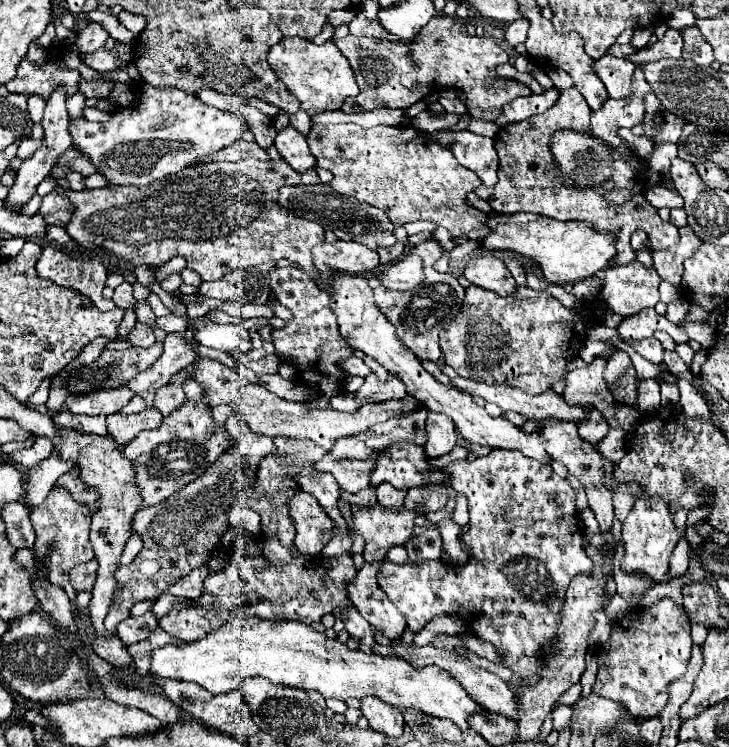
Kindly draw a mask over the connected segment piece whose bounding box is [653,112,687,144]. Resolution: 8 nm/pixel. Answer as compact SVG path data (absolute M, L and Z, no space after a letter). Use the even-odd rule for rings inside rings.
M667 112L667 114L665 114L665 124L661 126L661 130L659 130L657 136L653 138L653 142L655 142L655 144L679 142L679 136L681 136L685 124L687 124L687 120L683 120L681 116L675 116L675 114Z

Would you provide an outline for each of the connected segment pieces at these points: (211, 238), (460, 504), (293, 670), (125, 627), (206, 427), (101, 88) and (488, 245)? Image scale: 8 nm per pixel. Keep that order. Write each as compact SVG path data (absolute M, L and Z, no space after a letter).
M241 140L241 162L211 162L211 164L195 164L181 170L175 176L167 176L149 186L105 186L95 190L73 192L61 186L55 186L57 194L65 194L73 204L71 220L65 224L67 234L91 254L103 250L107 256L115 256L133 268L149 264L151 268L159 268L169 262L173 256L183 256L187 260L187 268L195 270L201 280L219 280L227 272L233 272L241 266L257 266L263 262L277 262L287 258L297 264L307 276L319 280L311 260L311 246L325 242L325 228L317 222L299 218L289 212L279 212L277 190L281 186L301 186L301 184L319 184L319 176L315 170L307 170L305 174L297 174L285 160L272 160L267 151L255 141Z
M457 494L457 498L455 498L455 502L457 502L457 506L455 506L455 512L453 512L453 520L457 522L457 524L467 524L469 522L469 508L467 508L467 500L463 500L463 494Z
M233 618L211 630L207 636L185 642L167 644L151 652L151 678L195 682L211 694L225 694L251 676L269 678L275 684L303 690L317 690L325 698L349 700L375 696L399 710L417 708L437 718L453 720L461 730L469 730L467 718L479 710L479 704L469 698L463 686L437 666L413 668L397 656L365 654L351 650L347 644L327 638L301 622L267 622L257 618Z
M151 612L135 618L135 616L129 616L127 620L123 620L119 626L117 626L117 636L121 638L123 644L135 644L135 642L141 642L145 640L155 628L157 628L157 620Z
M203 400L199 406L185 402L155 430L139 432L125 444L125 458L135 468L135 482L143 498L139 508L155 506L199 478L227 448L227 426L217 426L211 418L211 406Z
M81 80L79 84L79 90L87 96L87 98L93 98L93 96L99 96L99 98L109 98L109 90L113 88L113 82L103 82L103 80Z
M517 212L517 214L491 214L489 224L493 234L481 240L483 250L511 250L521 256L535 260L541 266L545 280L549 282L581 282L599 276L609 262L615 258L615 234L597 232L591 224L581 220L561 222L555 218L547 218L541 214L531 212Z

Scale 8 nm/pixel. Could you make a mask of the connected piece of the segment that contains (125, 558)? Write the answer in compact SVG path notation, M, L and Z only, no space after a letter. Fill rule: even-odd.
M131 528L131 538L127 540L125 548L123 548L123 554L121 554L121 564L131 564L135 560L135 556L143 550L143 538Z

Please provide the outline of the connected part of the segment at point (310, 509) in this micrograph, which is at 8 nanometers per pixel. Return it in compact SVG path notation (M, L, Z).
M297 492L291 498L291 518L295 522L295 546L299 552L317 556L325 546L327 540L321 538L321 532L333 528L331 518L323 512L321 504L307 492Z

